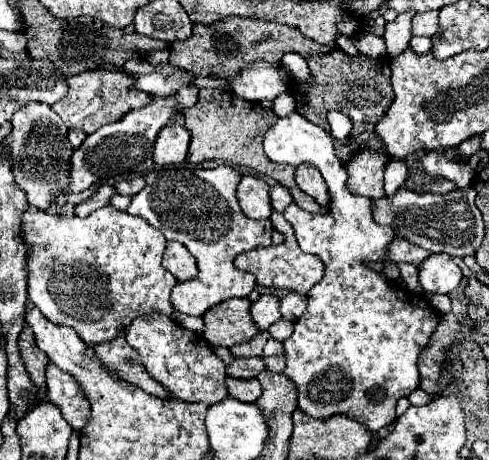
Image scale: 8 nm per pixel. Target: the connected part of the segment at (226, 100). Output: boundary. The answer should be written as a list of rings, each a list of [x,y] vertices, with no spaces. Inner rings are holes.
[[[201,90],[197,104],[183,112],[183,120],[185,120],[183,126],[191,132],[187,162],[199,164],[199,162],[205,162],[205,160],[225,160],[225,162],[231,162],[231,164],[237,164],[237,166],[247,166],[247,168],[255,170],[257,174],[269,176],[269,178],[277,180],[281,186],[285,186],[291,192],[293,202],[299,208],[305,208],[307,212],[313,212],[313,214],[325,214],[327,212],[325,208],[317,208],[317,202],[297,186],[293,166],[273,164],[265,156],[263,136],[269,130],[269,124],[273,124],[273,120],[277,120],[277,116],[273,112],[263,110],[259,104],[241,100],[239,96],[235,96],[229,90],[225,90],[225,92],[221,92],[221,90]]]

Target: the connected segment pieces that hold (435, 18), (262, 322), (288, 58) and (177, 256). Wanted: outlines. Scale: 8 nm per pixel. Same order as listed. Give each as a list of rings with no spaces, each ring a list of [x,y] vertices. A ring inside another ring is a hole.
[[[421,12],[413,18],[413,36],[435,36],[439,28],[439,12]]]
[[[261,294],[259,300],[251,304],[251,316],[261,332],[267,330],[273,322],[277,322],[281,318],[279,298],[275,298],[273,294]]]
[[[285,54],[283,60],[281,60],[281,66],[283,70],[287,72],[289,78],[297,80],[297,82],[311,82],[311,74],[309,74],[309,66],[307,66],[307,60],[299,54]]]
[[[167,242],[165,254],[163,254],[163,268],[169,270],[179,282],[191,280],[197,274],[195,258],[179,242]]]

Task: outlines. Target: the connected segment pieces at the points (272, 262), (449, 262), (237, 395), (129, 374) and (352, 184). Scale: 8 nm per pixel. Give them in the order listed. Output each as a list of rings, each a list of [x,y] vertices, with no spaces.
[[[273,212],[271,222],[273,222],[275,230],[279,230],[285,236],[283,244],[277,244],[277,246],[273,244],[273,246],[267,246],[267,248],[243,252],[233,260],[233,264],[235,264],[235,268],[241,268],[241,270],[253,274],[257,284],[263,286],[263,288],[275,288],[275,290],[279,288],[279,290],[293,290],[293,292],[299,292],[299,294],[307,294],[323,278],[323,270],[325,270],[323,262],[317,256],[305,254],[299,248],[293,226],[283,218],[283,214]]]
[[[431,254],[419,264],[419,284],[427,296],[455,292],[461,276],[461,268],[447,254]]]
[[[227,376],[227,390],[231,398],[241,402],[255,402],[261,396],[261,384],[255,378],[239,380],[239,378]]]
[[[119,332],[119,336],[105,344],[93,344],[93,350],[103,366],[121,380],[135,384],[157,398],[169,398],[169,392],[165,392],[165,388],[161,388],[161,384],[157,384],[157,380],[147,374],[137,350],[125,342],[125,332]]]
[[[371,150],[359,152],[347,164],[349,190],[353,194],[361,194],[371,200],[381,198],[385,194],[383,190],[385,166],[387,166],[387,156],[381,156],[381,152],[371,152]]]

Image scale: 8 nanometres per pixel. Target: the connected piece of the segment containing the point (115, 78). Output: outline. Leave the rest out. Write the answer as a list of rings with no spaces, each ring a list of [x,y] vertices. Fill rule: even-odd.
[[[87,70],[67,78],[69,94],[51,108],[61,116],[69,130],[83,130],[91,134],[107,122],[117,122],[129,110],[149,104],[149,94],[133,88],[133,78],[123,70]]]

